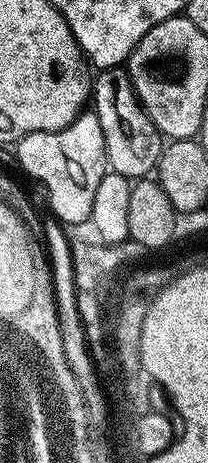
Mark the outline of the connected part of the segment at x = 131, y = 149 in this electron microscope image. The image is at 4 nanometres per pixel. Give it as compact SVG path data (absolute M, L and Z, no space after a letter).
M122 66L108 67L94 76L93 110L97 121L101 121L108 168L132 181L150 176L158 168L165 139L140 105L131 76Z

